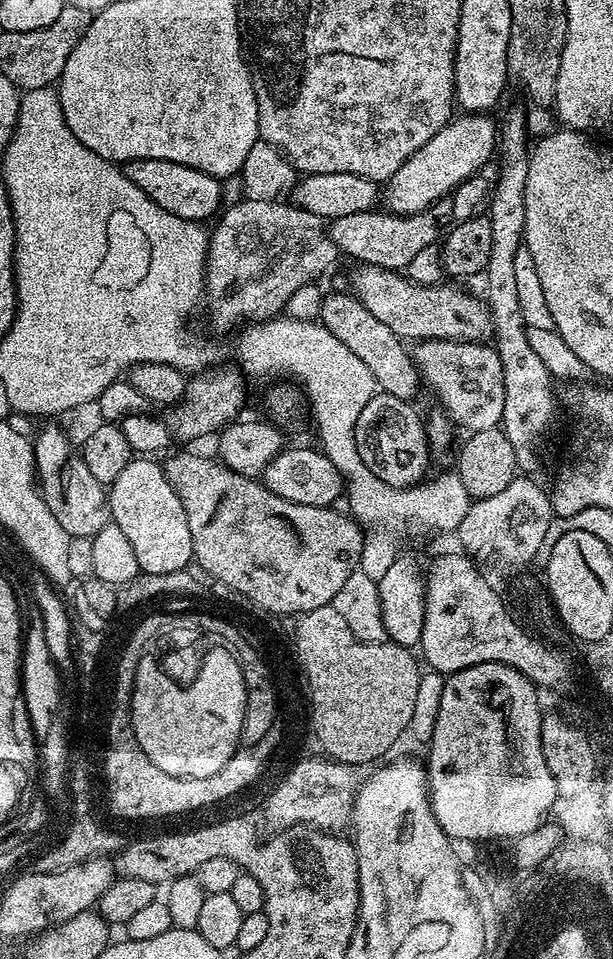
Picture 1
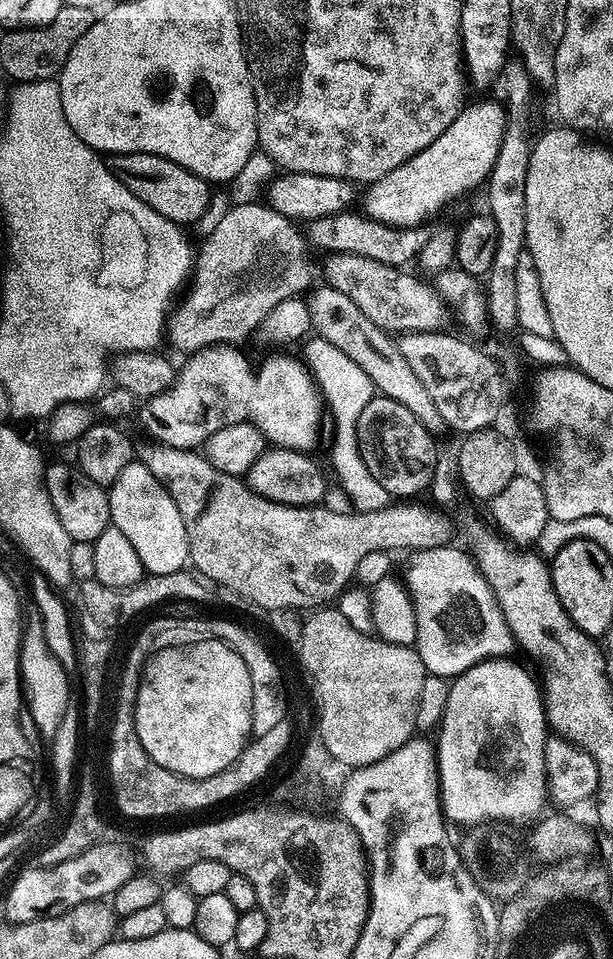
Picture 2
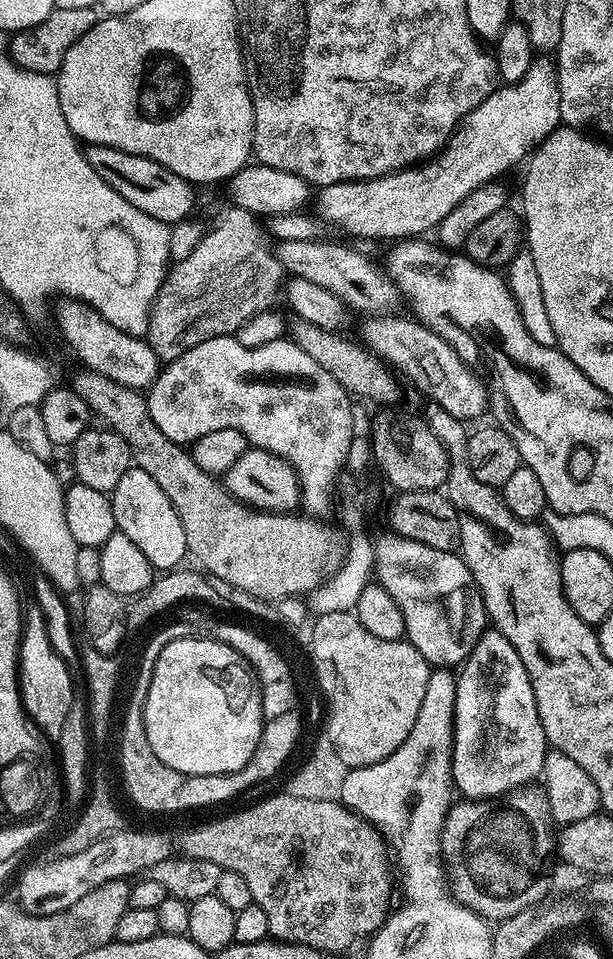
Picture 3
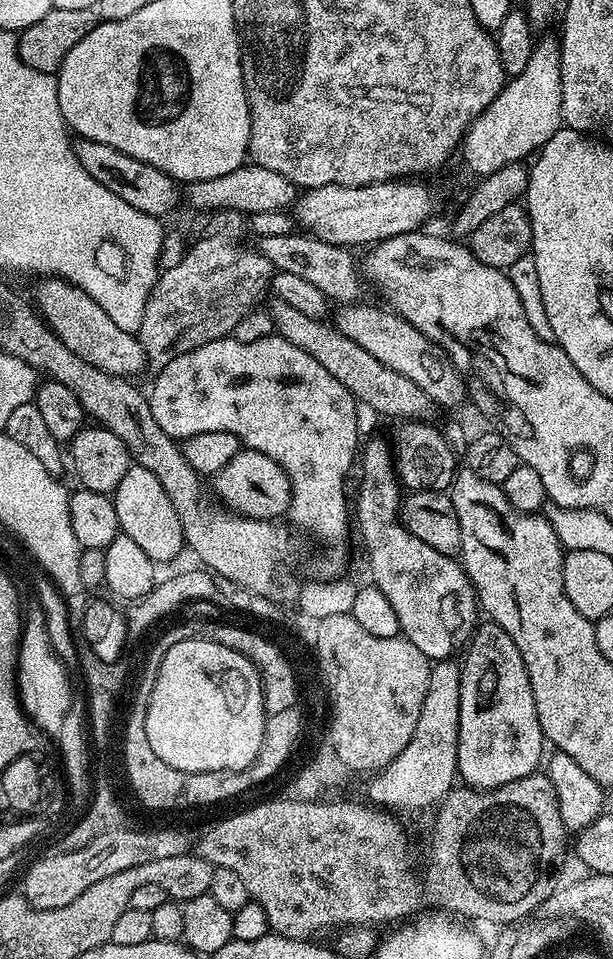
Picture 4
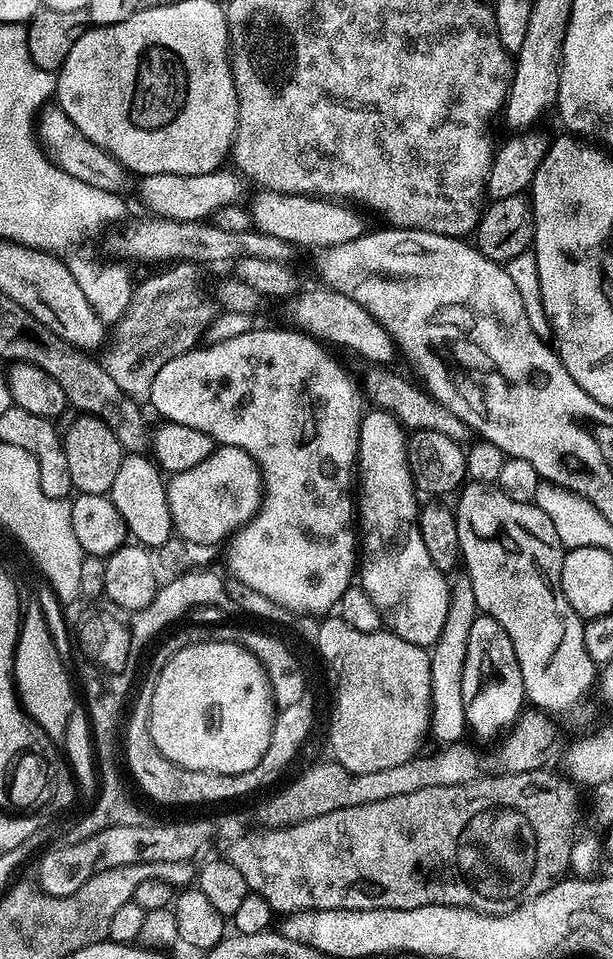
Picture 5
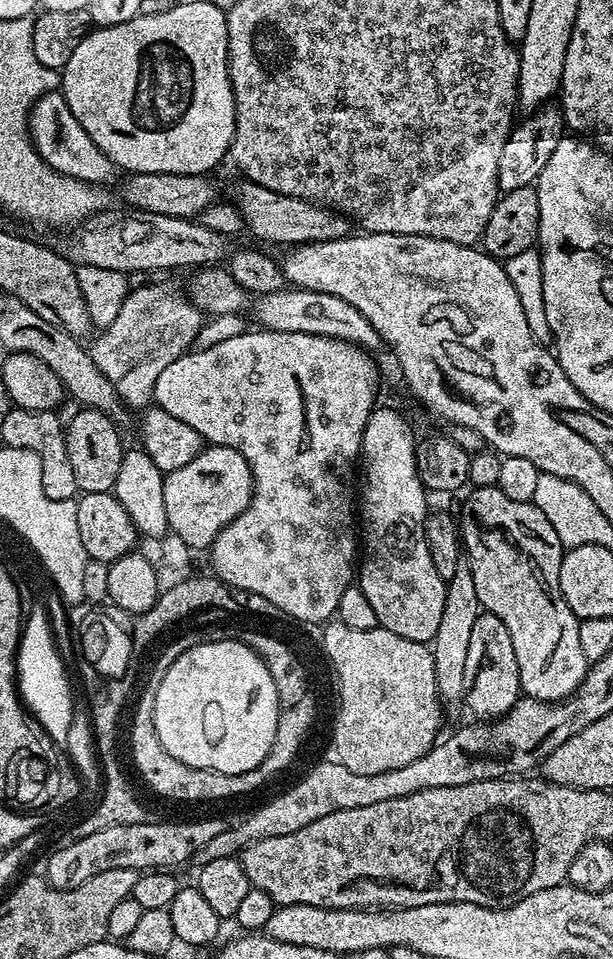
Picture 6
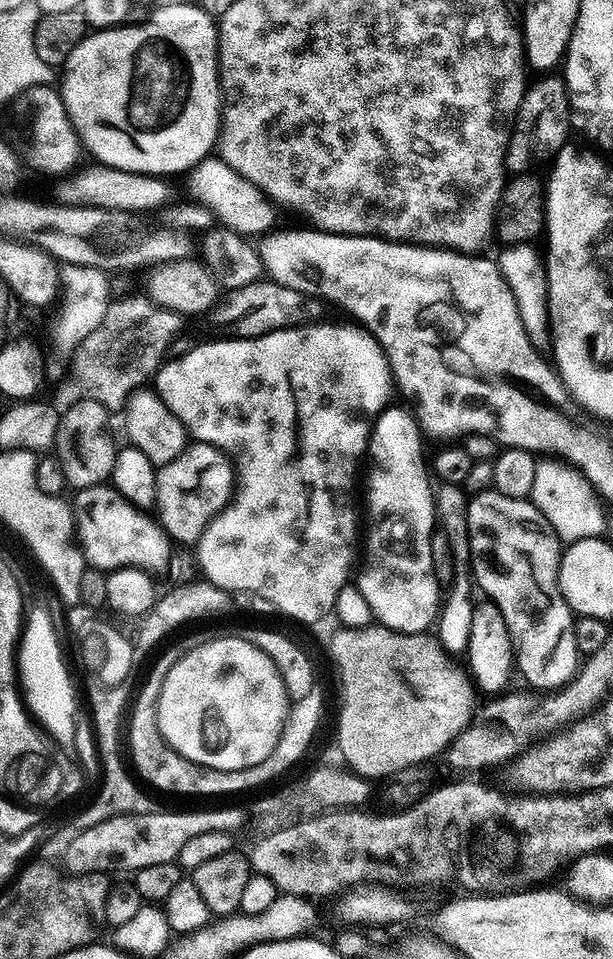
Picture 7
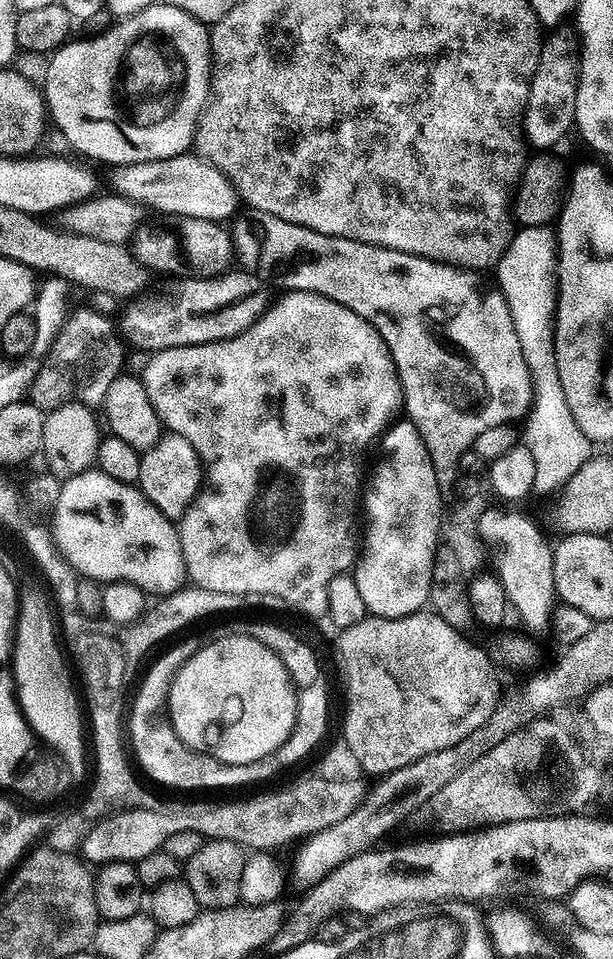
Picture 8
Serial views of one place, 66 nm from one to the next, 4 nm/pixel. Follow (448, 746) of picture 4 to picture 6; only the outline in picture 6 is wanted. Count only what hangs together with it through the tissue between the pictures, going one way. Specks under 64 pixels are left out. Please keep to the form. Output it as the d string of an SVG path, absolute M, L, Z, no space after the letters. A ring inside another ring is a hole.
M466 562L454 570L444 589L442 622L438 622L438 634L431 641L432 656L435 658L436 684L445 699L460 697L466 690L466 654L470 650L470 630L481 614L478 594L474 590L474 574Z

